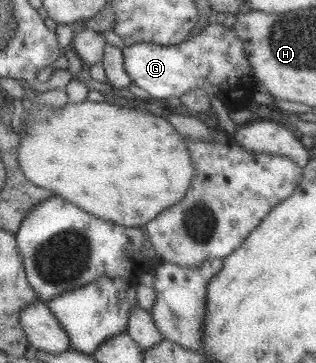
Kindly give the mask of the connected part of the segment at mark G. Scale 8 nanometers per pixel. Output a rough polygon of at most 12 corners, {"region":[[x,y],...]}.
{"region":[[234,29],[121,51],[160,103],[200,89],[243,109],[258,82]]}

